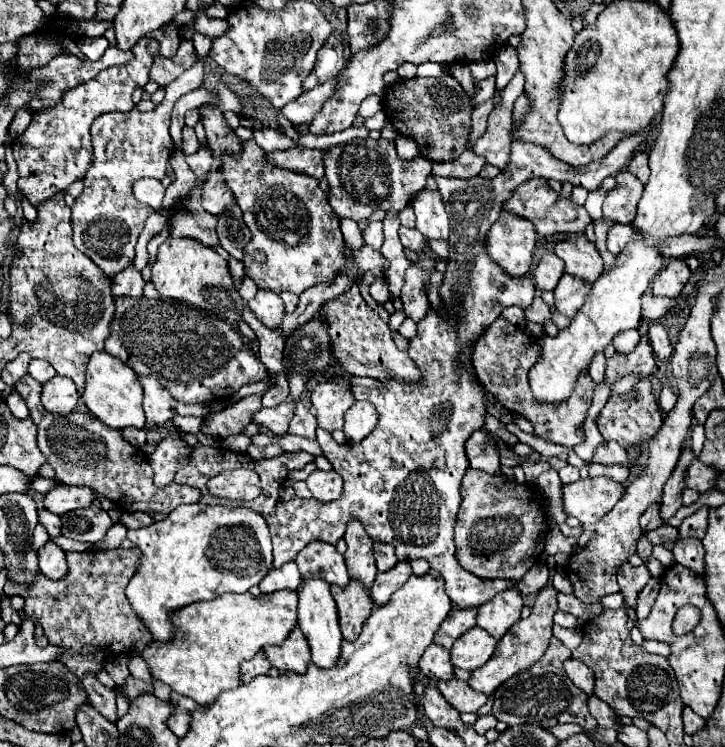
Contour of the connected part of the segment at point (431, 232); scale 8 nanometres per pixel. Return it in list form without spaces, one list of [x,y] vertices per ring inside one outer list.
[[[422,189],[416,193],[416,197],[410,203],[416,213],[416,229],[432,239],[448,239],[450,235],[450,219],[444,207],[444,201],[440,199],[440,191]]]

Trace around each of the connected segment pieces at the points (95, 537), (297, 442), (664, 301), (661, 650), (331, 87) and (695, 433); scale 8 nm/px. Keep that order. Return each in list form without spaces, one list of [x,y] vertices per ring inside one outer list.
[[[98,505],[68,511],[68,515],[62,515],[62,535],[84,543],[98,543],[112,525],[114,523],[108,513]]]
[[[284,433],[284,435],[274,435],[276,443],[284,449],[284,451],[308,451],[312,453],[314,457],[316,455],[322,455],[322,449],[314,443],[314,441],[308,441],[300,435],[292,435],[292,433]]]
[[[650,291],[642,295],[642,315],[640,315],[640,323],[650,323],[650,321],[658,321],[662,319],[668,309],[672,305],[676,305],[676,299],[668,299],[668,297],[656,297]]]
[[[644,641],[642,647],[644,647],[646,651],[650,651],[650,653],[662,655],[662,657],[668,657],[668,655],[670,655],[670,647],[668,647],[668,643],[662,643],[662,641]]]
[[[338,77],[330,79],[328,83],[322,83],[320,87],[304,91],[296,101],[284,105],[284,117],[294,125],[310,123],[320,113],[320,107],[324,107],[324,103],[332,97],[332,91],[336,91],[336,79]]]
[[[696,424],[692,428],[692,434],[691,434],[691,449],[693,450],[696,458],[700,455],[700,452],[702,450],[702,447],[705,442],[705,428],[704,425]]]

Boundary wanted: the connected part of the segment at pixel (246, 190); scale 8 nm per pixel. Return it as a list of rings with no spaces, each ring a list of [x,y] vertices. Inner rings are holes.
[[[244,141],[242,157],[238,161],[224,157],[220,171],[234,191],[234,197],[244,211],[244,223],[252,233],[250,243],[244,247],[242,263],[246,277],[260,289],[300,295],[308,287],[330,281],[342,273],[342,231],[318,179],[264,163],[264,149],[258,147],[256,141]]]

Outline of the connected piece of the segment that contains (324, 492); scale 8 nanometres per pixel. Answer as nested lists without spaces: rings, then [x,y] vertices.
[[[312,471],[306,479],[308,489],[318,501],[334,501],[342,493],[342,477],[334,471]]]

